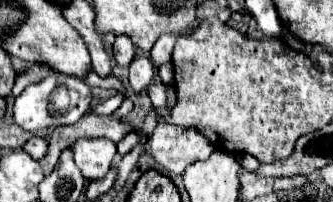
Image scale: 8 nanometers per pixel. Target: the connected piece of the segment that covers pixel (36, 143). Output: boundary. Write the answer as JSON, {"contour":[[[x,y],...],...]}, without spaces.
{"contour":[[[34,136],[26,142],[24,150],[34,158],[34,160],[40,160],[42,156],[46,156],[46,148],[48,148],[48,140],[46,138],[40,138],[40,136]]]}

